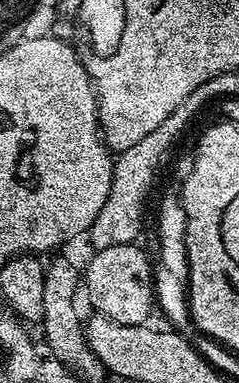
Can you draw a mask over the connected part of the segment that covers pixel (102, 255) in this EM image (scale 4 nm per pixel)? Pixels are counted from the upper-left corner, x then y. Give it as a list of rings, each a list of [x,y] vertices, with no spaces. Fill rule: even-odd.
[[[141,244],[109,247],[93,254],[91,261],[84,265],[84,285],[90,288],[90,297],[94,300],[94,309],[103,313],[108,319],[125,325],[145,325],[150,313],[156,309],[155,284],[152,257],[141,249]]]

